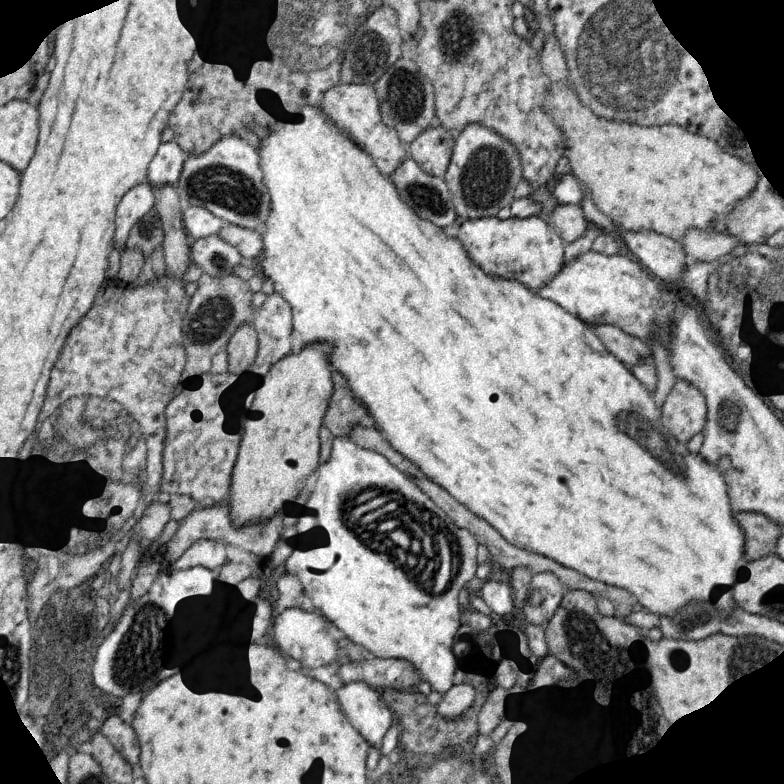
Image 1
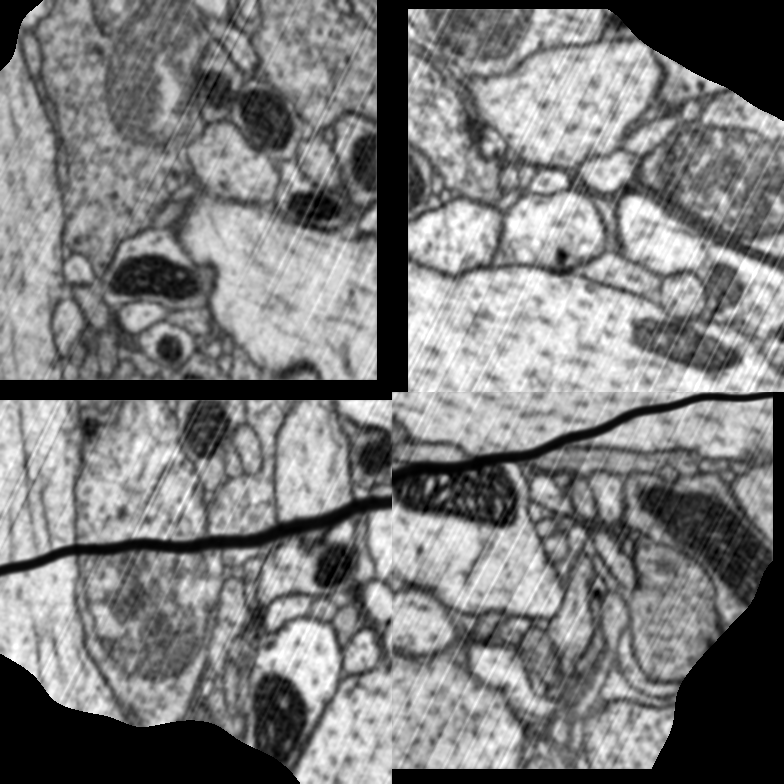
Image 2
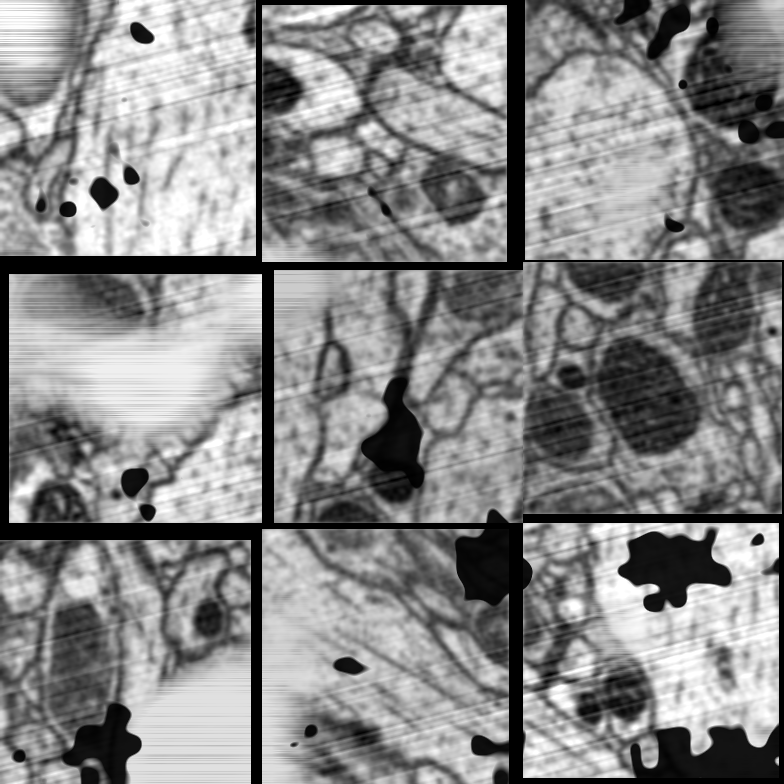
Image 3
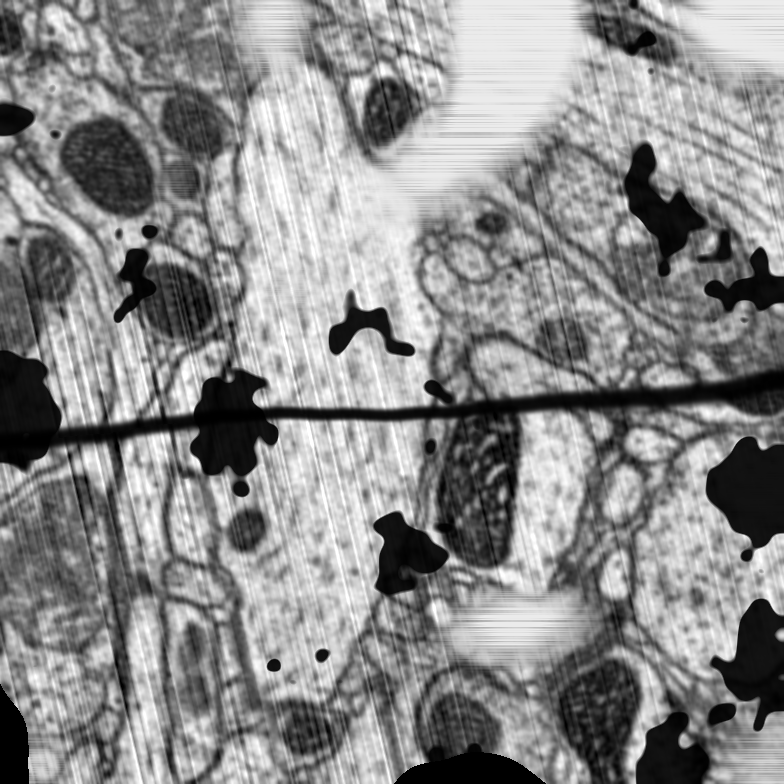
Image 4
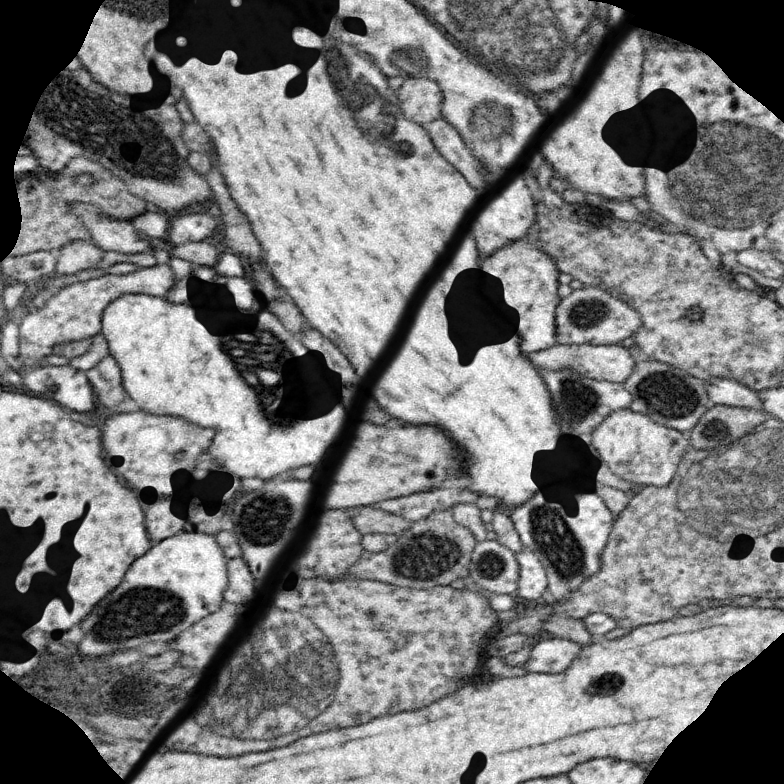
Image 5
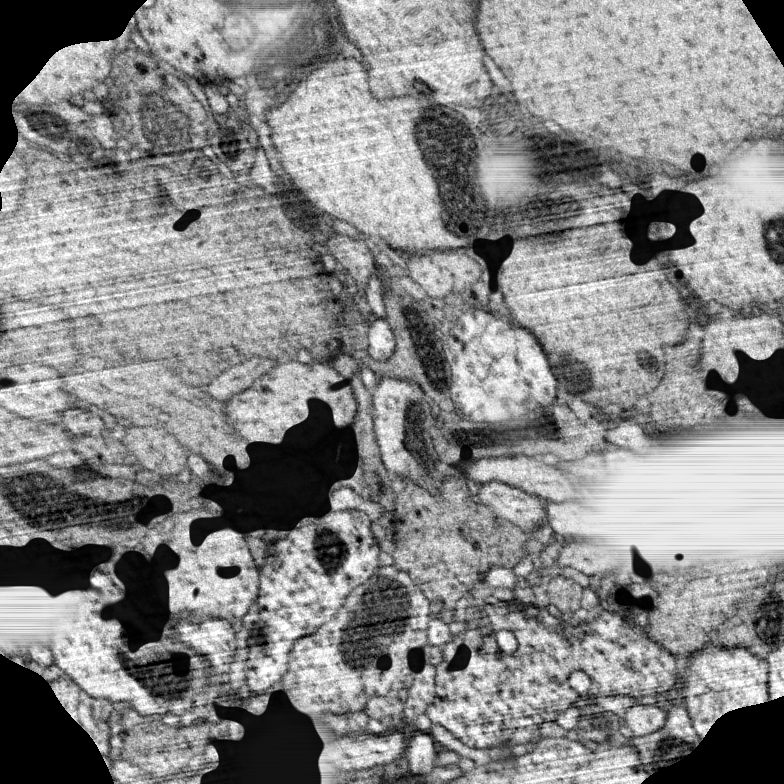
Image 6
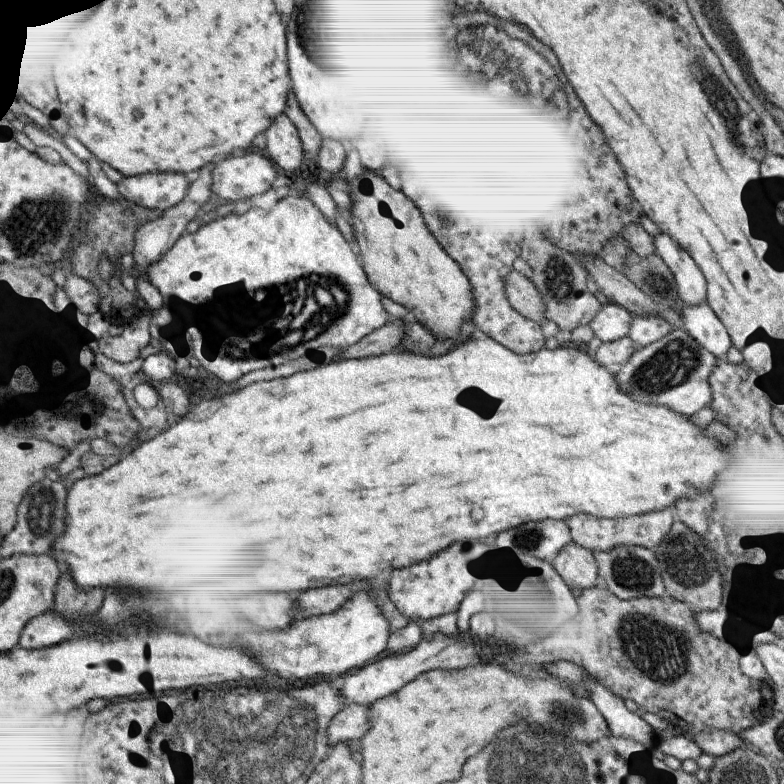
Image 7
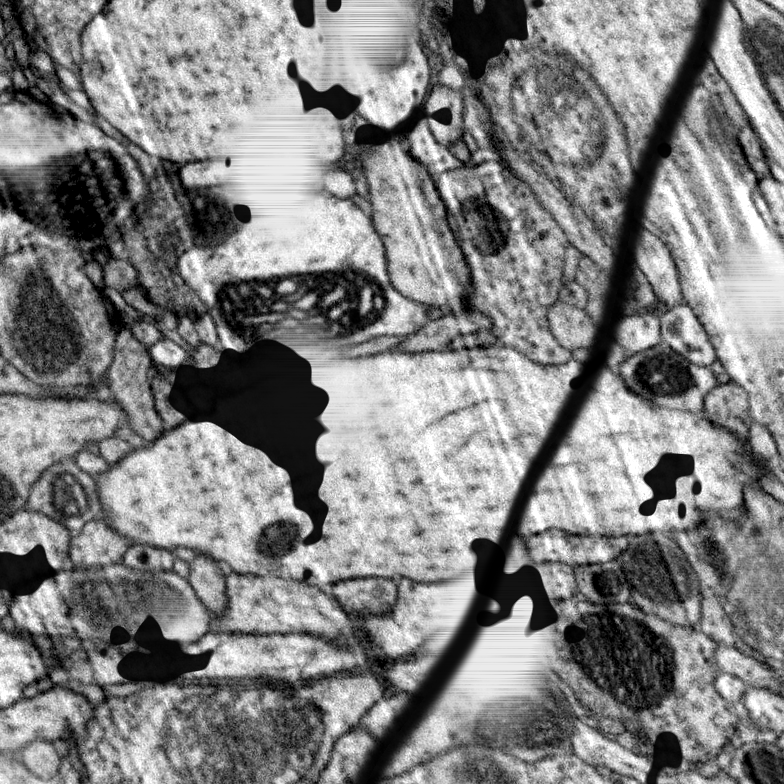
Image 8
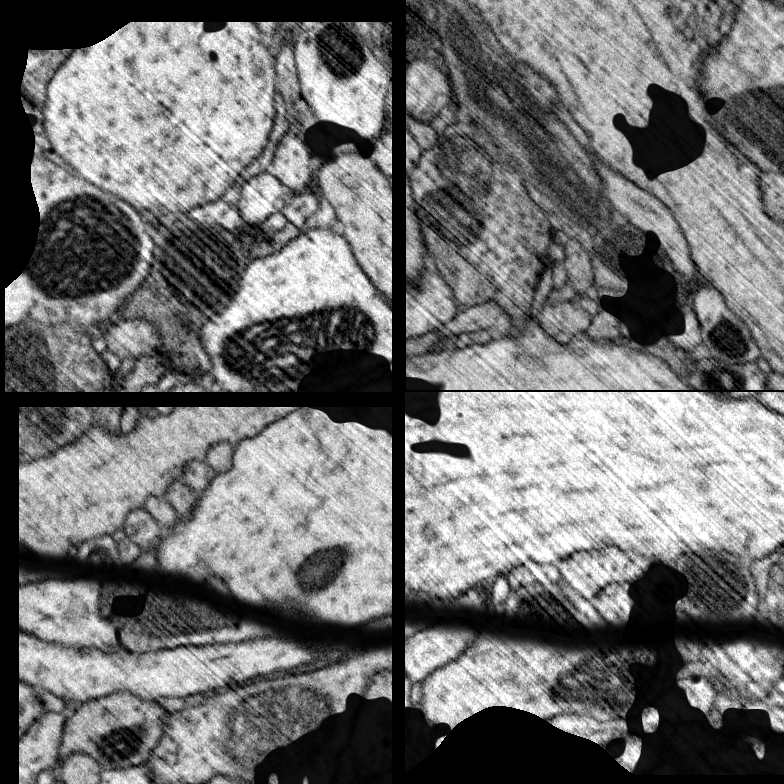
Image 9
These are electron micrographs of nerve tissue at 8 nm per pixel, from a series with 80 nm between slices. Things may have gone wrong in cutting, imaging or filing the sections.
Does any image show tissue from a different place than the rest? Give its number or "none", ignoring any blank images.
6

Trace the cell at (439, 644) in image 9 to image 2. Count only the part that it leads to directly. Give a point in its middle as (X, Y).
(644, 137)

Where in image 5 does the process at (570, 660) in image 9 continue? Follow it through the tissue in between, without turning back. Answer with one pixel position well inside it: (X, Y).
(584, 115)

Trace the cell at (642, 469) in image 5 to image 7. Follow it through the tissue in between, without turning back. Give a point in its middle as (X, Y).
(648, 531)

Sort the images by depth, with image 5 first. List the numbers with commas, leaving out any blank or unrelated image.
5, 2, 1, 7, 4, 8, 3, 9

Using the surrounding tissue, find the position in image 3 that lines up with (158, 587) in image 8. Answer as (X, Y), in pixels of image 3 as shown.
(61, 695)

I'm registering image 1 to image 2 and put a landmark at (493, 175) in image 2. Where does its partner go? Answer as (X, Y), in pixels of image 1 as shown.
(568, 218)

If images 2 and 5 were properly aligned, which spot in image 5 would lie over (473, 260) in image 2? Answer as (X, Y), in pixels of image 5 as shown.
(498, 270)

